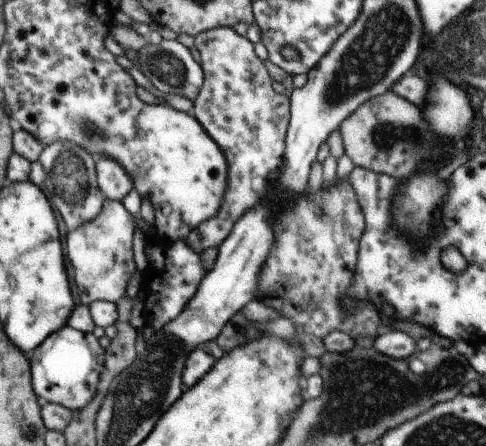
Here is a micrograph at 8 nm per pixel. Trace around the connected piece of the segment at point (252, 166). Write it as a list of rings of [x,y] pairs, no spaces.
[[[217,27],[194,36],[194,45],[199,50],[201,54],[201,66],[204,72],[204,83],[199,91],[198,97],[194,100],[194,107],[192,110],[192,115],[203,125],[205,132],[219,145],[219,148],[223,151],[225,155],[228,173],[227,173],[227,188],[225,189],[225,194],[223,197],[222,205],[219,207],[219,210],[209,219],[204,220],[199,226],[196,226],[185,238],[184,242],[187,243],[187,246],[190,246],[198,255],[201,254],[207,248],[211,246],[221,246],[223,241],[231,234],[235,223],[246,213],[248,210],[251,210],[253,207],[257,207],[257,204],[261,202],[273,202],[274,200],[274,188],[272,185],[278,179],[280,175],[280,169],[284,165],[284,152],[286,147],[286,132],[288,129],[288,124],[290,121],[290,98],[286,95],[279,94],[275,92],[271,83],[274,81],[263,61],[257,57],[255,54],[254,44],[242,35],[239,35],[231,27]]]

